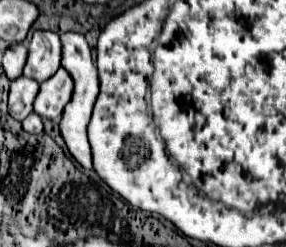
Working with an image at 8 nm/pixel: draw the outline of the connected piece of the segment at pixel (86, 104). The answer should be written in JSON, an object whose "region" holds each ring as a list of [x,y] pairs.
{"region":[[[64,32],[60,34],[62,40],[62,68],[66,68],[66,72],[72,76],[74,80],[74,94],[72,100],[66,104],[66,110],[62,112],[62,120],[60,120],[60,134],[70,150],[70,154],[88,170],[92,170],[92,156],[90,156],[90,142],[88,136],[84,134],[92,116],[92,108],[98,96],[98,72],[96,72],[96,64],[92,62],[92,52],[90,46],[84,38],[84,34],[78,32]]]}

